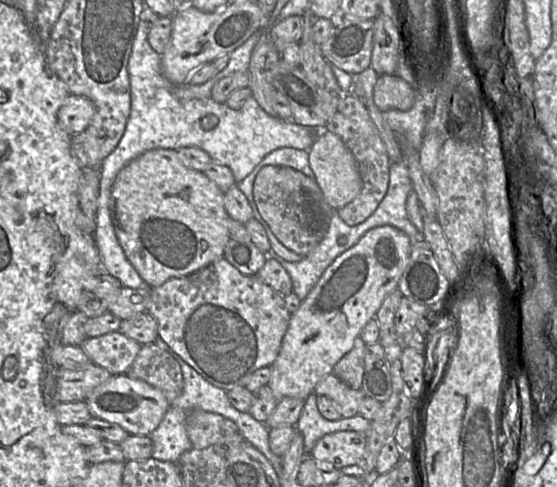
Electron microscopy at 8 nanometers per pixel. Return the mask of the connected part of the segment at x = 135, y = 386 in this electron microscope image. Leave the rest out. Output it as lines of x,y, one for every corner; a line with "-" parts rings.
127,374
111,375
106,381
96,386
84,400
93,417
121,426
129,435
150,435
160,424
165,413
170,408
165,395
158,388
139,379
132,379

